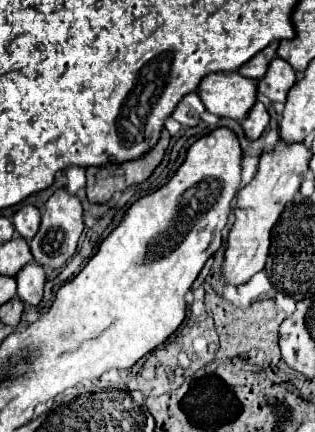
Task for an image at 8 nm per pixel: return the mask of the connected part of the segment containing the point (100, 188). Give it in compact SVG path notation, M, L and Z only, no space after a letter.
M163 128L159 142L137 160L123 164L105 164L87 168L87 198L95 204L107 202L117 190L125 190L131 184L143 182L163 160L163 154L169 146L169 132Z

